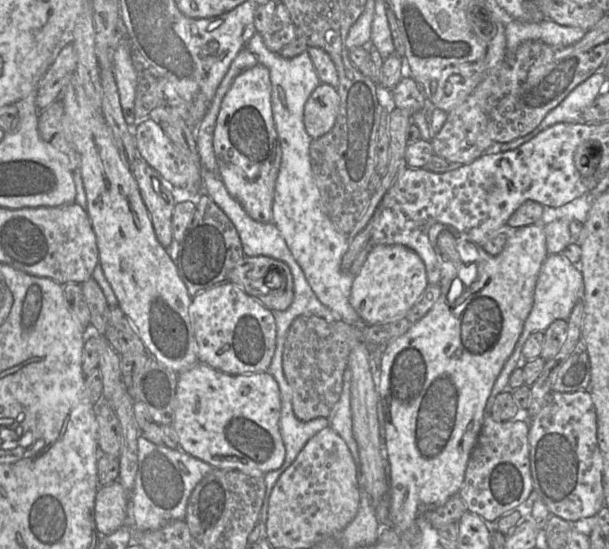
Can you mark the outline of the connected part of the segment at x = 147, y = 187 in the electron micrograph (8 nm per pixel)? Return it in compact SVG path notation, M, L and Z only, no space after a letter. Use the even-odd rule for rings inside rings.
M142 159L136 160L129 169L137 182L158 241L164 248L169 247L173 241L171 221L176 204L170 184Z

